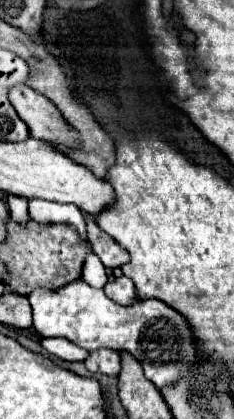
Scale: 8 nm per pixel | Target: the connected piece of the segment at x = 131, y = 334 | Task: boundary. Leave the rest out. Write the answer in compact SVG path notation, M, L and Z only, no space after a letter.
M82 279L60 291L38 289L28 299L34 311L34 329L42 337L66 337L86 351L100 347L128 351L158 389L184 377L196 363L194 337L188 323L178 311L158 299L136 299L130 305L120 305L108 299L102 289L94 289Z

